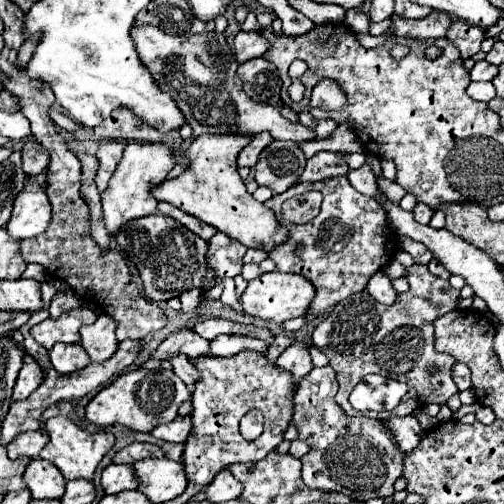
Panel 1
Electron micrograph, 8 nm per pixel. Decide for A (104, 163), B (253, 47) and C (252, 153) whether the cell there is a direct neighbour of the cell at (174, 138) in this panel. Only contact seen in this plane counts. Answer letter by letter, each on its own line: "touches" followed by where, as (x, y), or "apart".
A: touches (114, 139)
B: apart
C: apart

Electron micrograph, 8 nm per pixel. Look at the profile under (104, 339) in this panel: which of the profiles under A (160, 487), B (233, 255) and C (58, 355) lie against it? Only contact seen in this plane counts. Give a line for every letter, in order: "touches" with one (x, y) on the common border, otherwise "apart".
A: apart
B: apart
C: touches (85, 351)

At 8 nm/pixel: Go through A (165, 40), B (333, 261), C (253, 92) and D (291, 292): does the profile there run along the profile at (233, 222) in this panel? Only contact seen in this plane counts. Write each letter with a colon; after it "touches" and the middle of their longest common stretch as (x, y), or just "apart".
A: touches (223, 134)
B: touches (284, 240)
C: apart
D: apart

